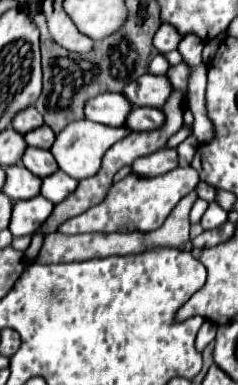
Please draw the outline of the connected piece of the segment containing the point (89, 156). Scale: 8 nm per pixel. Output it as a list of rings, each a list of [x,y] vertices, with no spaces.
[[[82,119],[82,121],[70,123],[62,133],[58,133],[58,135],[56,135],[56,141],[54,141],[54,145],[52,145],[50,151],[52,151],[52,155],[54,155],[56,163],[58,163],[58,167],[60,167],[64,173],[68,173],[70,177],[74,177],[76,181],[82,181],[82,179],[86,179],[86,177],[94,177],[94,175],[98,173],[104,151],[106,151],[112,143],[124,139],[128,133],[130,133],[130,131],[124,129],[124,127],[120,127],[120,129],[110,129],[110,127],[106,127],[106,125],[98,125],[98,123],[94,123],[94,121]]]

